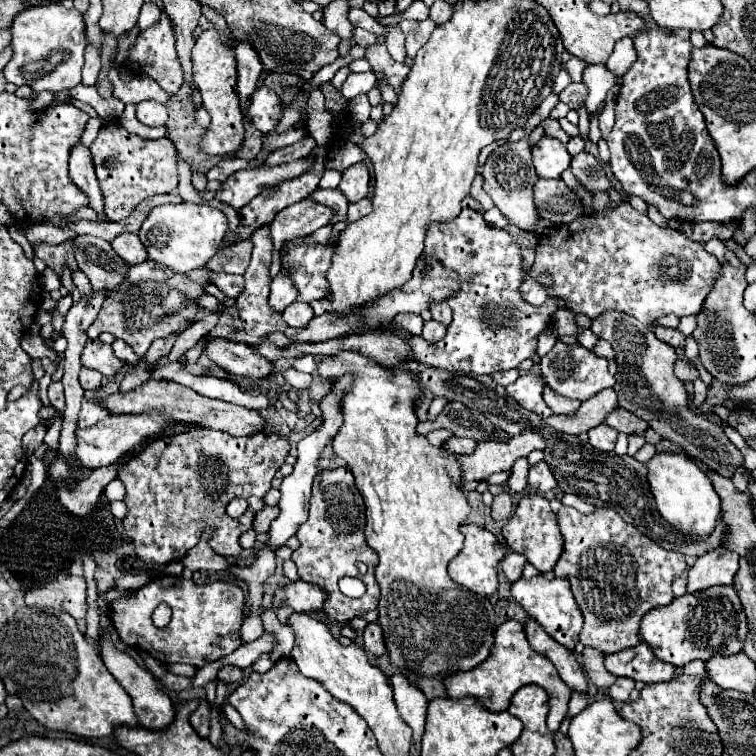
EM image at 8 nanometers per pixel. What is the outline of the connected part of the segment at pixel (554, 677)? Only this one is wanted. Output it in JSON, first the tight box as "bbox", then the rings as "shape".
{"bbox":[445,620,571,732],"shape":[[[507,620],[495,630],[495,642],[491,646],[489,658],[483,664],[477,664],[475,668],[471,668],[471,672],[455,672],[453,676],[447,676],[445,690],[449,696],[455,696],[455,698],[475,696],[491,712],[503,712],[509,708],[513,694],[521,686],[527,686],[527,684],[537,684],[547,692],[549,698],[547,728],[550,732],[557,732],[561,720],[567,714],[567,704],[571,698],[571,692],[567,692],[567,686],[563,684],[557,670],[553,668],[553,662],[529,646],[523,626],[517,620]]]}

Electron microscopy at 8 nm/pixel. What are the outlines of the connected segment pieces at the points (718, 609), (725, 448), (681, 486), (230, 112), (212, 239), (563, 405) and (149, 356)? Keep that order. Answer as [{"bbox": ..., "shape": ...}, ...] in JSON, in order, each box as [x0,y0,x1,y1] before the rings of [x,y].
[{"bbox":[641,586,747,666],"shape":[[[715,586],[697,594],[675,598],[667,608],[653,608],[641,620],[641,640],[647,642],[657,658],[673,666],[691,660],[709,660],[713,654],[739,654],[747,636],[747,620],[733,586]]]},{"bbox":[591,312,743,478],"shape":[[[605,312],[603,316],[595,318],[591,324],[593,334],[597,338],[607,340],[615,350],[617,374],[615,374],[615,392],[619,400],[619,408],[633,412],[635,416],[643,418],[649,428],[661,434],[665,440],[677,444],[687,452],[687,456],[695,458],[701,464],[707,464],[709,470],[733,478],[737,468],[743,466],[743,454],[729,442],[723,428],[713,424],[703,414],[695,414],[687,410],[687,392],[685,384],[673,374],[673,364],[677,360],[677,352],[667,348],[661,340],[655,340],[655,334],[649,326],[639,324],[639,320],[631,316],[621,316],[621,312]]]},{"bbox":[647,452,721,536],"shape":[[[657,452],[647,462],[647,482],[655,496],[655,504],[659,514],[677,530],[695,534],[695,536],[707,536],[715,528],[715,522],[721,514],[721,500],[717,492],[713,490],[713,484],[705,470],[691,458],[685,456],[685,452]]]},{"bbox":[193,28,243,156],"shape":[[[215,28],[205,30],[197,36],[195,48],[193,48],[193,78],[197,84],[197,90],[203,98],[203,108],[211,114],[211,126],[207,134],[203,136],[201,148],[207,154],[225,156],[235,152],[243,142],[243,110],[239,106],[237,96],[237,60],[231,46],[223,44],[219,38],[219,32]]]},{"bbox":[139,204,227,272],"shape":[[[163,204],[151,210],[149,218],[139,230],[139,238],[149,252],[149,258],[165,264],[175,272],[191,272],[203,268],[209,258],[221,248],[227,232],[227,216],[207,204]]]},{"bbox":[543,386,581,414],"shape":[[[545,386],[545,390],[543,390],[543,400],[545,400],[545,404],[547,404],[555,414],[571,414],[571,412],[575,412],[575,410],[581,406],[579,400],[571,400],[571,398],[559,396],[559,394],[555,394],[549,386]]]},{"bbox":[143,334,177,364],"shape":[[[171,334],[171,336],[165,336],[165,338],[157,338],[157,340],[153,340],[143,360],[149,362],[149,364],[155,364],[159,358],[167,356],[167,354],[171,352],[173,344],[175,344],[175,338],[177,338],[177,334]]]}]

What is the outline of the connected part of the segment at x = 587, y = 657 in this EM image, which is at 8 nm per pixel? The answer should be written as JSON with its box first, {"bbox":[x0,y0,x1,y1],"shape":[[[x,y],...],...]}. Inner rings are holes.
{"bbox":[583,648,617,688],"shape":[[[595,648],[583,650],[583,668],[587,672],[587,678],[599,688],[609,688],[617,678],[605,668],[603,660],[605,660],[605,656],[599,650],[595,650]]]}

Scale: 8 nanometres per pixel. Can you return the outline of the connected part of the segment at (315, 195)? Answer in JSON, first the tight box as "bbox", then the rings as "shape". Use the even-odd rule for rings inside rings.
{"bbox":[309,188,349,224],"shape":[[[317,188],[315,192],[311,192],[309,198],[317,200],[317,202],[321,202],[321,204],[325,204],[325,206],[329,206],[333,210],[331,224],[337,224],[337,222],[347,218],[347,206],[349,206],[349,202],[347,202],[347,198],[337,188],[335,190],[321,190],[321,188]]]}

